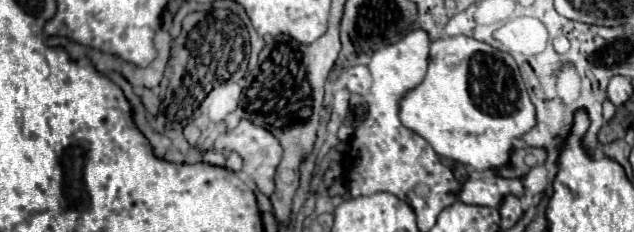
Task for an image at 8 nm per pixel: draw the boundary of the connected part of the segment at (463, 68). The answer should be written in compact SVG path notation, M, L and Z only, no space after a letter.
M450 36L430 44L426 78L402 98L400 122L420 134L436 154L486 172L510 162L512 142L534 128L536 110L510 54L468 36Z

